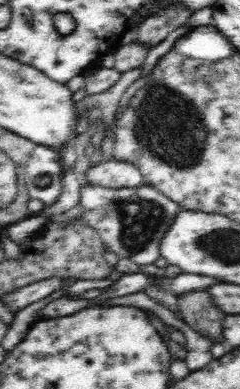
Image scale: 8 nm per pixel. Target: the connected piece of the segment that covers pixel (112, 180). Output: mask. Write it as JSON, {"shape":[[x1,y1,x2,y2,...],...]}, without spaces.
{"shape":[[113,159,101,161,97,166,87,169,88,184,107,188,133,188,147,184,139,169,126,160]]}

